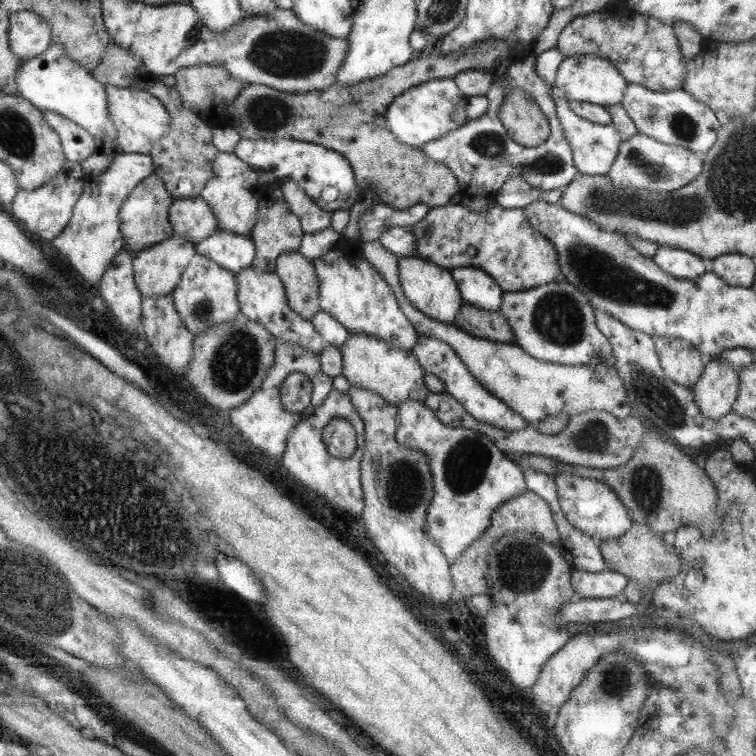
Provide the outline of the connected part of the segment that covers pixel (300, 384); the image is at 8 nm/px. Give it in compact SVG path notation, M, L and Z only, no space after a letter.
M292 373L283 380L280 398L282 406L292 414L306 412L311 406L313 384L304 373Z

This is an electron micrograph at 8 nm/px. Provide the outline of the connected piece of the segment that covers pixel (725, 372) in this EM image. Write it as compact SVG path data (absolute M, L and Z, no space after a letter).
M711 359L692 390L700 412L718 420L733 410L739 393L739 371L727 360Z

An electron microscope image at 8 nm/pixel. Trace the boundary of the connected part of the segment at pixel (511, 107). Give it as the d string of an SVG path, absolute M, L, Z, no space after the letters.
M511 88L499 108L499 119L510 138L520 146L544 144L551 128L536 101L520 88Z

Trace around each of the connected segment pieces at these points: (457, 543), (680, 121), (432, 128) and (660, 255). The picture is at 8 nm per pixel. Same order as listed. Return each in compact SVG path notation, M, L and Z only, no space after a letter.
M407 400L401 402L398 408L396 440L404 448L415 448L424 452L433 480L433 497L426 509L425 530L441 548L448 562L454 562L473 542L483 536L485 530L488 530L492 515L501 504L527 491L524 469L521 469L512 457L504 455L485 434L467 428L444 426L425 402Z
M629 84L620 105L626 110L637 132L648 135L658 142L682 146L701 156L716 144L723 120L719 120L713 110L703 102L698 102L683 88L671 91L648 90L647 87Z
M453 77L418 83L392 101L385 114L387 127L398 142L420 148L423 144L438 140L451 130L460 128L469 119L466 114L467 98Z
M667 245L660 246L652 259L664 272L686 280L698 278L709 269L709 263L698 254Z

